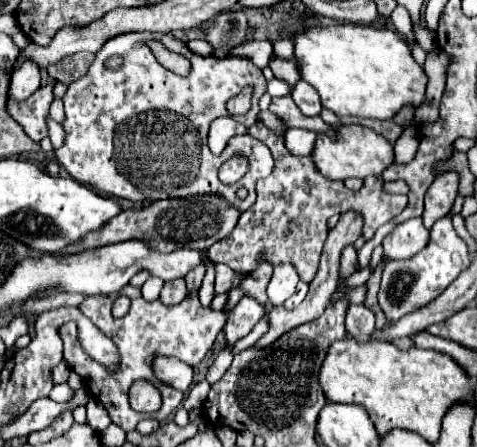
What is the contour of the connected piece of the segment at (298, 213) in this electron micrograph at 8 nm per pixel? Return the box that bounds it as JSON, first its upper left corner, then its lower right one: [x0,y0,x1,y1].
[208,122,408,284]

